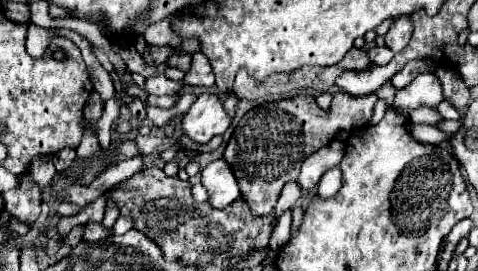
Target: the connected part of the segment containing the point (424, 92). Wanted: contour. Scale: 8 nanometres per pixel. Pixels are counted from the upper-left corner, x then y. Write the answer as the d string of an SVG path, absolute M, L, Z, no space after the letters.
M419 73L419 77L415 77L411 85L395 93L391 109L407 115L411 109L435 107L441 101L443 101L443 93L437 77L433 73Z

